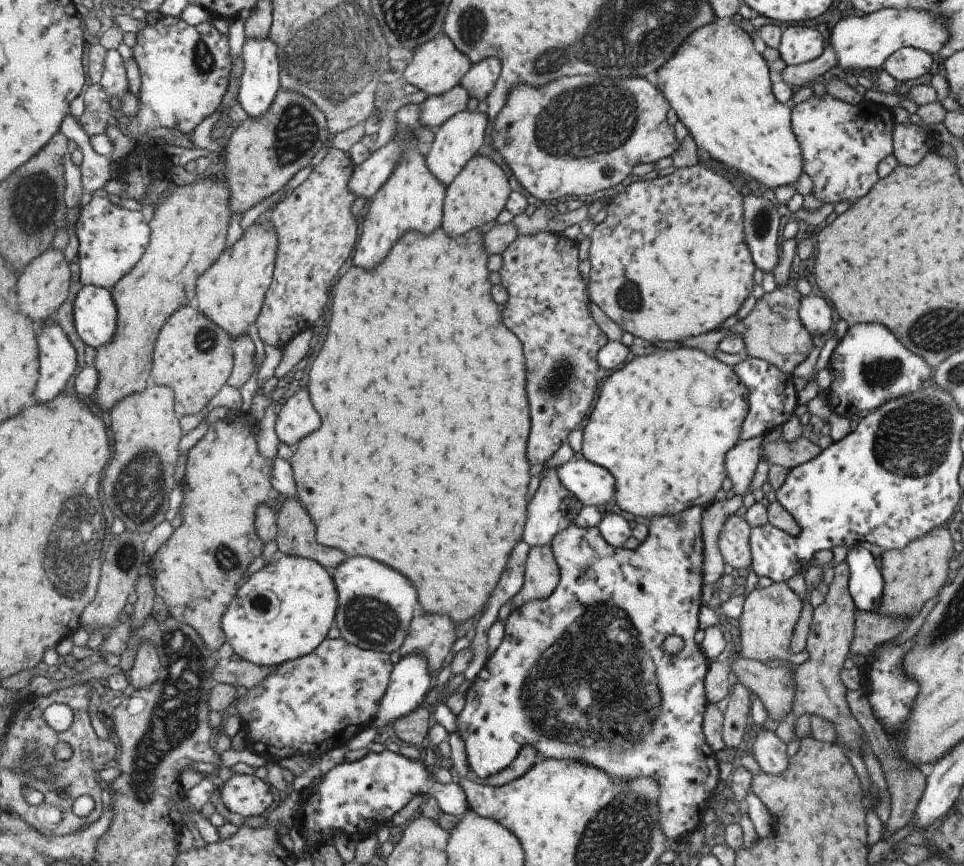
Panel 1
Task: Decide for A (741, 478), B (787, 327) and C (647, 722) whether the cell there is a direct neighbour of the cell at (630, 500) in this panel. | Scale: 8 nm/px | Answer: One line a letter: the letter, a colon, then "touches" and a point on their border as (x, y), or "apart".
A: touches (724, 457)
B: touches (694, 348)
C: touches (678, 512)

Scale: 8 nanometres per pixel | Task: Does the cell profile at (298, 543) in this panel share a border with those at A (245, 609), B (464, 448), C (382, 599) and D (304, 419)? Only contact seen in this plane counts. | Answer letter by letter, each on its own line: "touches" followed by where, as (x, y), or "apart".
A: touches (307, 558)
B: touches (317, 534)
C: touches (342, 563)
D: apart

